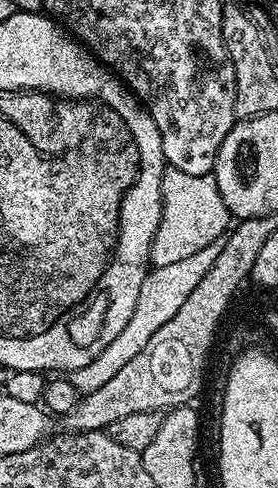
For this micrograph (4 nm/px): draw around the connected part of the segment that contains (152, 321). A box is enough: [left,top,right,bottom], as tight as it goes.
[71,238,224,393]

